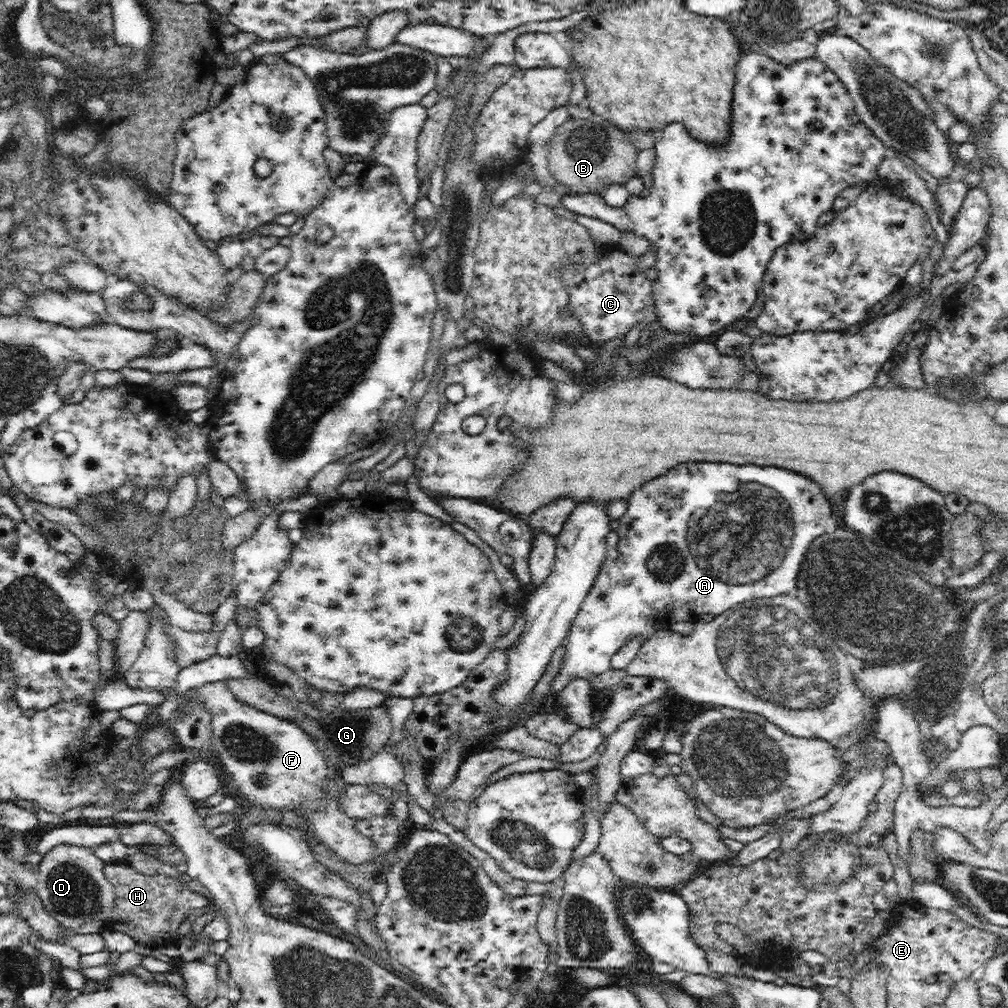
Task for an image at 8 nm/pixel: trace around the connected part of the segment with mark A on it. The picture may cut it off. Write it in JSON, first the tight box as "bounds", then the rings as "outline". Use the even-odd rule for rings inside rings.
{"bounds":[542,462,832,708],"outline":[[[684,462],[666,474],[658,476],[656,480],[650,480],[642,485],[642,488],[636,488],[634,492],[627,497],[627,508],[620,520],[620,526],[616,530],[619,536],[619,542],[615,549],[608,552],[602,562],[598,576],[593,582],[588,596],[581,604],[580,610],[573,620],[571,629],[566,636],[567,644],[564,645],[564,654],[562,664],[560,664],[554,678],[552,678],[551,688],[548,689],[545,700],[542,702],[550,708],[559,706],[557,696],[562,694],[562,690],[568,687],[573,680],[591,681],[598,675],[611,669],[611,658],[624,645],[628,644],[635,636],[645,636],[646,639],[652,638],[658,631],[666,631],[670,624],[680,621],[694,622],[700,614],[713,614],[713,616],[726,612],[732,606],[744,603],[746,600],[768,599],[779,594],[790,594],[795,590],[798,578],[799,565],[802,564],[803,557],[806,556],[806,550],[815,538],[822,536],[826,528],[826,518],[832,516],[832,508],[828,497],[822,492],[821,485],[812,478],[804,478],[802,474],[776,468],[776,466],[740,466],[738,464],[726,464],[726,462]]]}

